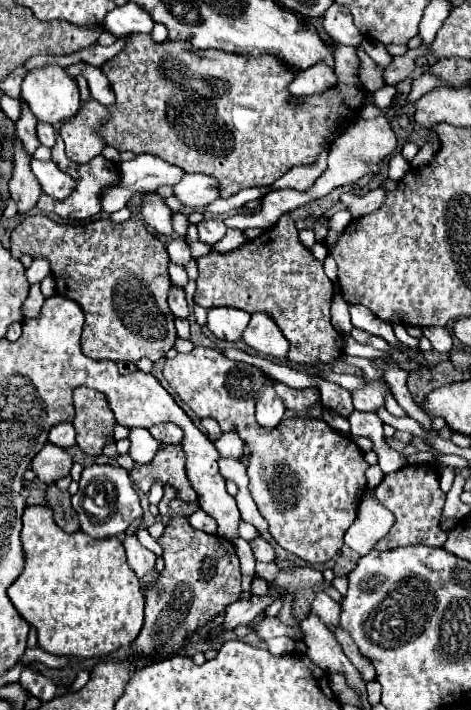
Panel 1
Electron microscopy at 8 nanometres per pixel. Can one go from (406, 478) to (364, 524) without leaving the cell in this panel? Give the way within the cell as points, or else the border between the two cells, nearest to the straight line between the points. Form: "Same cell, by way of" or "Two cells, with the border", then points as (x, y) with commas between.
Two cells, with the border (375, 490), (378, 500), (385, 504), (386, 508), (389, 508), (395, 516), (395, 522), (392, 528), (390, 528), (390, 532), (375, 545), (375, 549)

